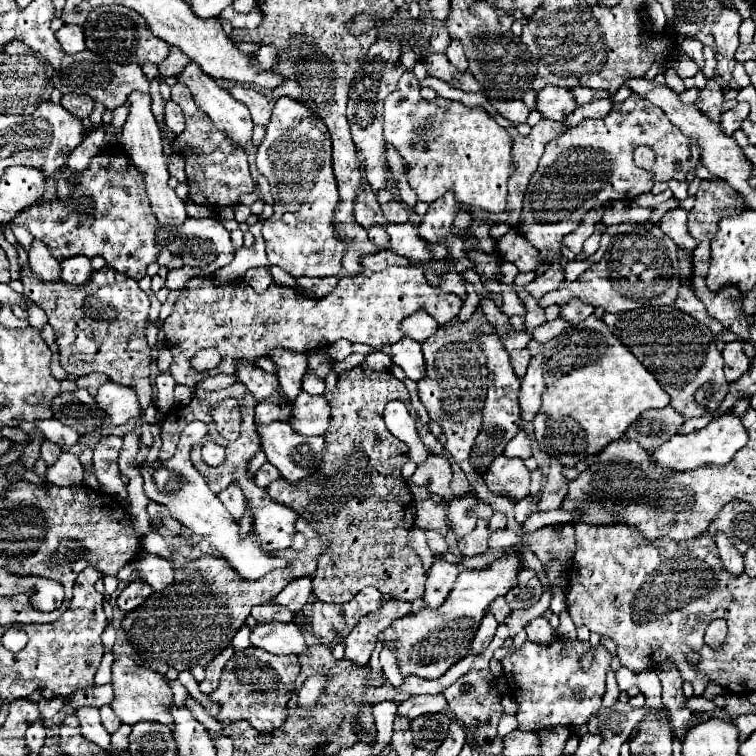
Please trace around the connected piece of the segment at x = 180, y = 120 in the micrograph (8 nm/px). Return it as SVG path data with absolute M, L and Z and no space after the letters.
M174 101L164 103L164 119L166 119L166 127L172 133L184 131L184 115L182 115L182 111L178 109L178 105Z

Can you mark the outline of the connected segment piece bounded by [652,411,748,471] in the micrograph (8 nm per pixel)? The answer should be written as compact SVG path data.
M730 411L730 413L716 417L700 431L670 437L670 441L666 441L662 447L658 447L652 453L652 461L658 467L666 467L672 471L688 471L688 469L696 469L700 465L710 465L710 463L712 465L726 465L734 457L734 453L738 449L742 449L746 443L748 443L746 427L742 425L742 419L734 411Z

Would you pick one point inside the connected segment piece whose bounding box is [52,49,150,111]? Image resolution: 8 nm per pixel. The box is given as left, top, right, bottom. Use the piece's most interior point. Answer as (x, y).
(108, 83)

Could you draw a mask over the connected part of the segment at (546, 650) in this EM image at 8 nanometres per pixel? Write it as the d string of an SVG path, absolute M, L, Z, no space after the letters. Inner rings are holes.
M556 639L550 645L526 641L520 651L514 651L500 661L510 695L518 703L516 719L522 731L540 731L554 725L578 727L588 723L588 719L600 709L612 657L604 645L598 645L594 647L594 663L590 671L582 671L579 659L590 649L589 641L578 639Z

